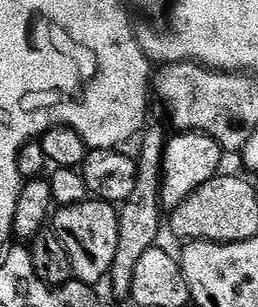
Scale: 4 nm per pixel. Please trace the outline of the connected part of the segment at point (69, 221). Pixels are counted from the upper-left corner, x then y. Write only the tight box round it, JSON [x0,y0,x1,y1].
[53,197,119,285]

